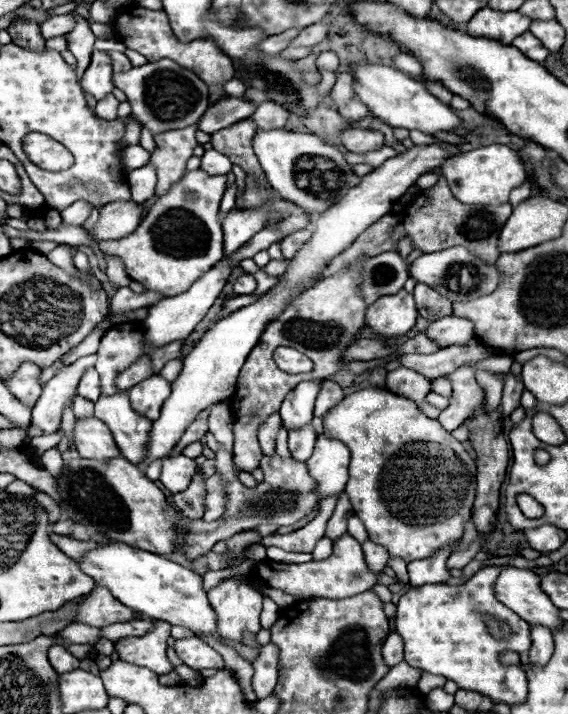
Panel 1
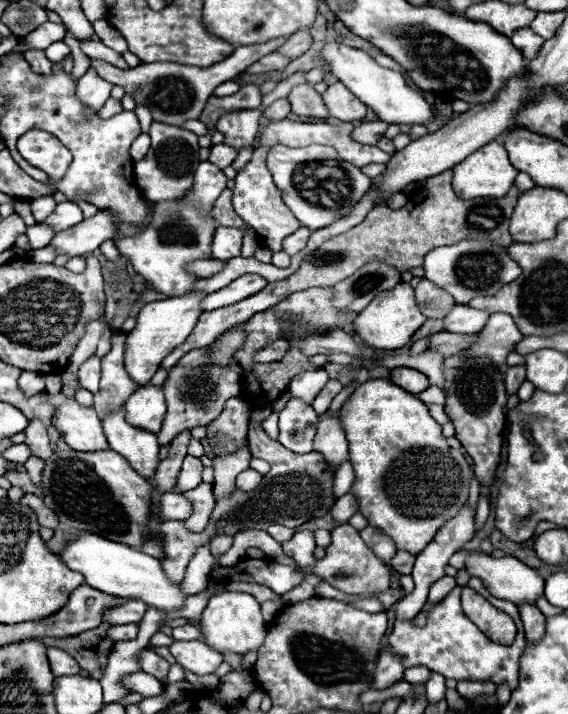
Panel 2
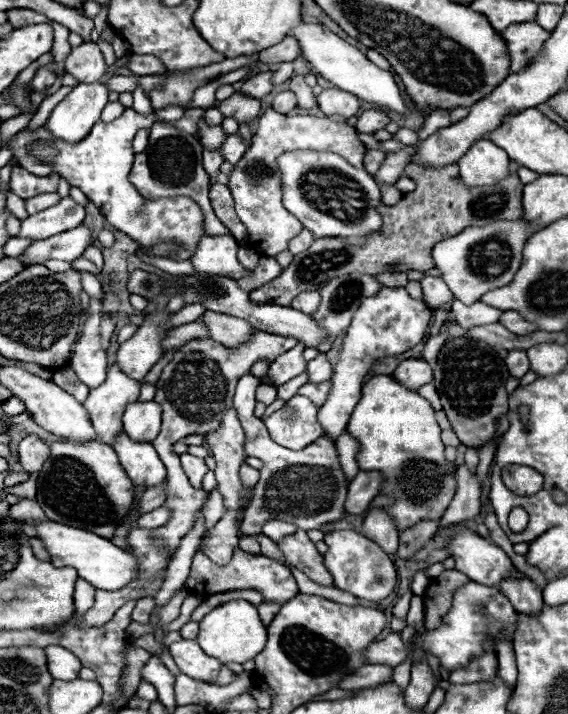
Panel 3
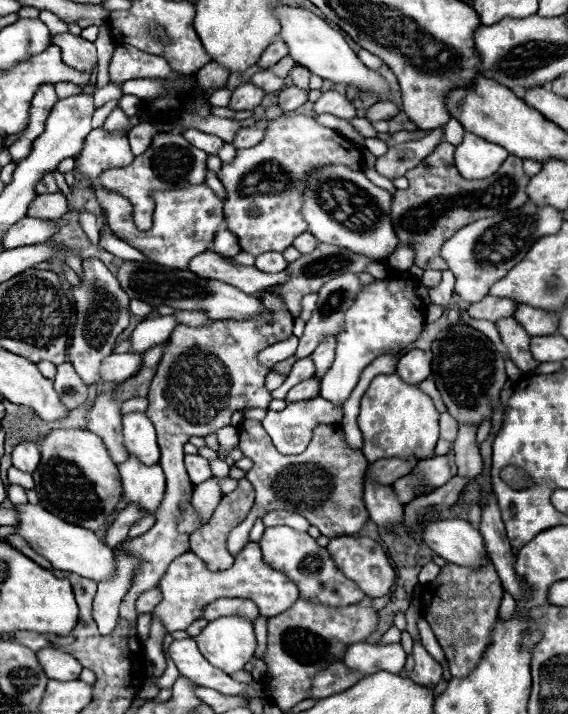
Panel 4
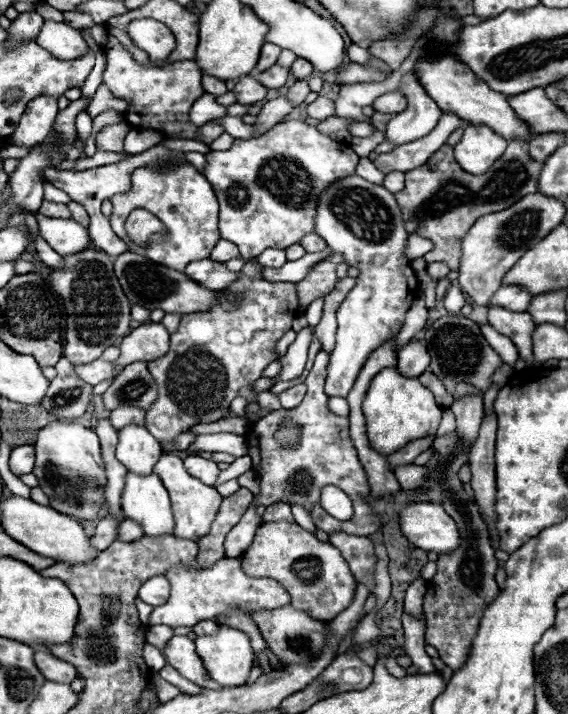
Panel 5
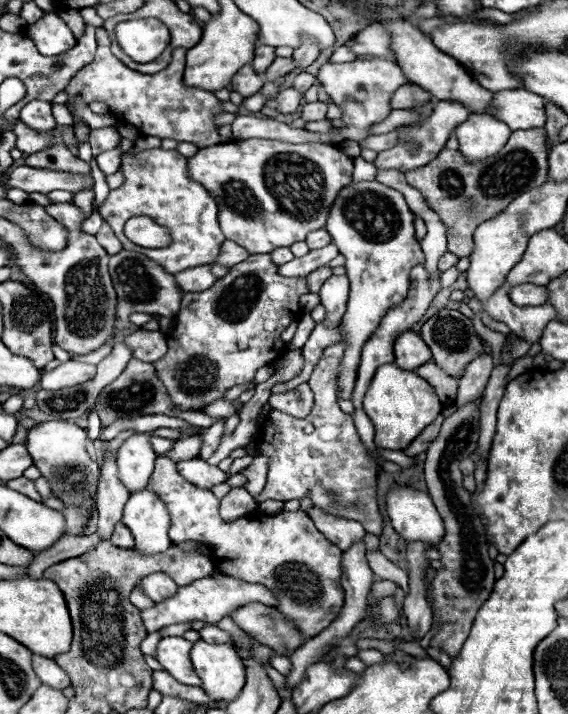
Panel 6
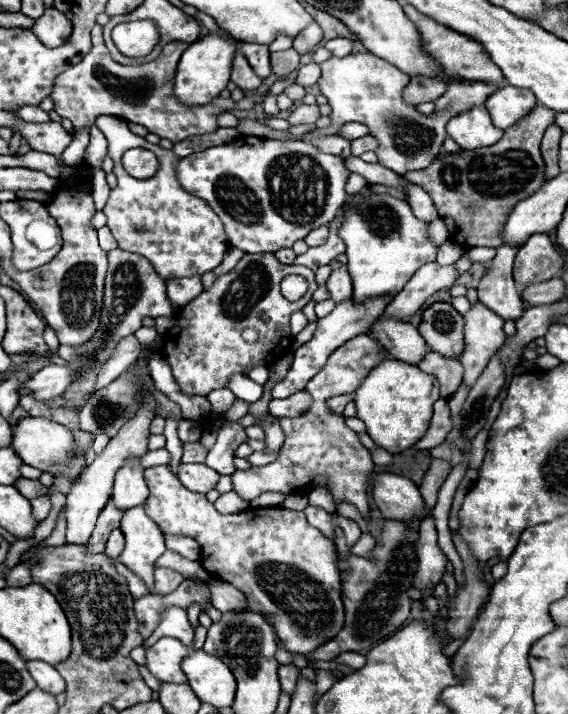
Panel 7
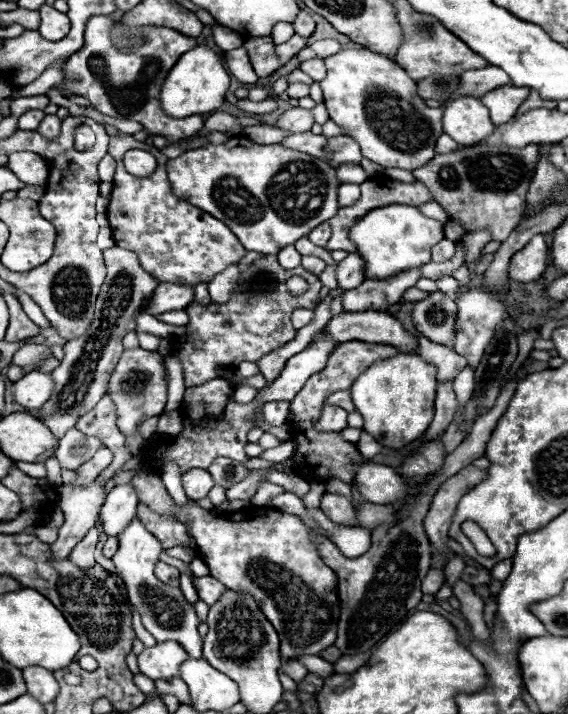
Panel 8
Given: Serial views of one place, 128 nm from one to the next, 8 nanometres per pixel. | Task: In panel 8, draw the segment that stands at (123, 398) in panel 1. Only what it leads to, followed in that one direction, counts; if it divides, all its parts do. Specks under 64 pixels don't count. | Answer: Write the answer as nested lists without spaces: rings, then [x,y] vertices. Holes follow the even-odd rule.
[[[136,518],[118,536],[118,552],[112,556],[112,562],[128,590],[130,606],[138,614],[142,614],[142,624],[156,638],[156,642],[174,640],[188,652],[190,658],[202,658],[202,636],[198,634],[200,620],[194,612],[194,606],[186,602],[180,588],[172,588],[154,576],[154,566],[160,560],[158,558],[160,554],[162,554],[160,542]]]

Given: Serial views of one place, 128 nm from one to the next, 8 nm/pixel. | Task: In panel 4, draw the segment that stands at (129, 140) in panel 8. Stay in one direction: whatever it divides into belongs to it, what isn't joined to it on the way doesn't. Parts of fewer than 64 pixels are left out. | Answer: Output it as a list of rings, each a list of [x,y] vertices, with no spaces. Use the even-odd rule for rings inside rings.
[[[90,182],[90,186],[96,192],[98,204],[106,210],[108,226],[110,230],[136,250],[144,252],[152,262],[162,266],[176,266],[176,268],[188,268],[188,262],[196,254],[204,254],[204,250],[210,248],[214,242],[214,236],[218,232],[218,226],[222,224],[222,200],[206,186],[206,184],[188,184],[184,188],[176,190],[164,190],[156,196],[156,208],[154,208],[154,226],[146,232],[138,232],[132,222],[133,206],[125,197],[102,190],[100,186]]]

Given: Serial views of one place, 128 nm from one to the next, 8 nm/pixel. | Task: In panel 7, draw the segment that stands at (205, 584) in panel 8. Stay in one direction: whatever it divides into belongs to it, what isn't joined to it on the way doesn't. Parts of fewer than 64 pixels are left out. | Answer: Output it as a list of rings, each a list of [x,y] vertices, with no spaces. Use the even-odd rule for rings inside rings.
[[[210,580],[206,582],[208,590],[210,590],[210,602],[214,608],[218,608],[220,612],[230,612],[230,610],[244,610],[248,608],[246,598],[230,584],[212,584]]]

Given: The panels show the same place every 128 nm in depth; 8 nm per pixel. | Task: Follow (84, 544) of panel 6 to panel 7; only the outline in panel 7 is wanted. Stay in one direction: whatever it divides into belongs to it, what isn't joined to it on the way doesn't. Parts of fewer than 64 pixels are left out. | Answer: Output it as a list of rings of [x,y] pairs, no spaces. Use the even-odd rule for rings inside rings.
[[[18,564],[14,568],[8,570],[6,574],[6,586],[26,586],[32,582],[32,576],[30,576],[30,566],[28,564]]]

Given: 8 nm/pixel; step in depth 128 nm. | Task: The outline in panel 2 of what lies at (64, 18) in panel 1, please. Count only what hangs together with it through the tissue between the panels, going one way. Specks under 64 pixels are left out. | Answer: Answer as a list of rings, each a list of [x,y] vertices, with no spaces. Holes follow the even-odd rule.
[[[44,22],[42,26],[38,26],[36,30],[32,30],[30,34],[22,36],[22,40],[18,42],[16,48],[12,48],[10,52],[14,54],[24,54],[24,50],[46,50],[50,44],[58,42],[64,38],[64,28],[60,24],[54,22]]]

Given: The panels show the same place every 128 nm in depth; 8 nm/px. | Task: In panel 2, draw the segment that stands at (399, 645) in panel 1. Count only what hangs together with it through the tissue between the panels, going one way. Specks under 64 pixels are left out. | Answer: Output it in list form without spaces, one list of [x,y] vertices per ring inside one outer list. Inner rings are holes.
[[[382,650],[376,662],[376,670],[372,674],[372,690],[384,690],[394,686],[396,682],[402,680],[402,674],[404,674],[404,666],[396,662],[392,652]]]

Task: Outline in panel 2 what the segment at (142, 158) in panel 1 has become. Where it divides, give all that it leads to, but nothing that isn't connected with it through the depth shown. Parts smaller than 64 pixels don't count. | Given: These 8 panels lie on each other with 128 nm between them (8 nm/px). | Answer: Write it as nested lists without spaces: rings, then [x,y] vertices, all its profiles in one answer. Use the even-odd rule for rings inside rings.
[[[140,134],[140,136],[134,140],[132,148],[130,148],[132,160],[138,162],[140,158],[144,158],[144,154],[148,152],[148,148],[150,148],[150,136],[148,136],[148,134]]]

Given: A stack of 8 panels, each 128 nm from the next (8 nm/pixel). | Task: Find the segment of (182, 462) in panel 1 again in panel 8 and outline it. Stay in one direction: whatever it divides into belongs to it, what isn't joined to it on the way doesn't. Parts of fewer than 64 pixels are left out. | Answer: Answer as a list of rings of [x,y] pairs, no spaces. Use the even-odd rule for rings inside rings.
[[[192,468],[192,470],[182,474],[182,486],[184,486],[184,492],[186,492],[188,498],[202,500],[202,498],[206,498],[210,488],[214,486],[214,480],[208,474],[208,470]]]

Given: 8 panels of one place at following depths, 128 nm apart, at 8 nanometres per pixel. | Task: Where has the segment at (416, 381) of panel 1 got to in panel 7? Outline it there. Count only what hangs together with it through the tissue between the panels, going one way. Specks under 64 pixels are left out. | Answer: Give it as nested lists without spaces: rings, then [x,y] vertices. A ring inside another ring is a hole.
[[[380,316],[368,328],[368,336],[372,336],[378,344],[382,344],[392,358],[408,364],[418,364],[428,352],[428,346],[418,334],[418,330],[412,324],[396,322],[396,318]]]

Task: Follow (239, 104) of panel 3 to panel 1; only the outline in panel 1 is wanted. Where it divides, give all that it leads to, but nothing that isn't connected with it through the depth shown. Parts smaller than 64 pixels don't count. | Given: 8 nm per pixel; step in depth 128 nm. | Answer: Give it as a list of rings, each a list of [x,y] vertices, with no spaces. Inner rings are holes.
[[[244,118],[228,128],[222,128],[218,132],[212,134],[212,146],[214,150],[220,150],[222,154],[226,154],[232,164],[242,166],[242,170],[250,176],[256,178],[258,184],[264,184],[264,172],[258,164],[258,158],[252,150],[252,138],[254,138],[254,128],[256,124],[252,122],[252,118]]]

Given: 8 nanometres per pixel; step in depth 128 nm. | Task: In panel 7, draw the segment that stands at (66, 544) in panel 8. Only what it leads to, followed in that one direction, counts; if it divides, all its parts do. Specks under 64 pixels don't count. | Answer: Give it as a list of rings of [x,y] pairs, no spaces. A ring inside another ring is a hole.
[[[144,394],[144,410],[140,410],[140,414],[132,416],[120,428],[120,432],[108,442],[104,452],[90,466],[84,468],[84,472],[80,474],[78,480],[74,480],[70,492],[66,494],[66,518],[68,518],[66,542],[68,544],[86,544],[88,542],[88,538],[96,526],[96,520],[100,516],[100,510],[110,500],[116,470],[120,470],[120,466],[124,466],[124,462],[128,458],[138,458],[148,452],[148,436],[150,436],[148,428],[150,428],[150,422],[154,416],[156,416],[156,402],[152,402],[152,394]]]

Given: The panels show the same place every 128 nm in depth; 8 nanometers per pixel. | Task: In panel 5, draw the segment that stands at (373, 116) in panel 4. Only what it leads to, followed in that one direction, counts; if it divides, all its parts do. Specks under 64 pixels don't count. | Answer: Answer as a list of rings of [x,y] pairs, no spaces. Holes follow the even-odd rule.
[[[396,90],[396,92],[388,92],[388,94],[382,94],[374,100],[374,110],[376,112],[384,112],[384,114],[396,114],[400,110],[404,110],[404,106],[408,104],[406,96]]]

